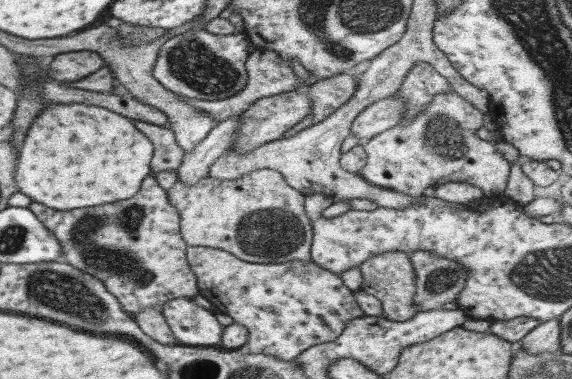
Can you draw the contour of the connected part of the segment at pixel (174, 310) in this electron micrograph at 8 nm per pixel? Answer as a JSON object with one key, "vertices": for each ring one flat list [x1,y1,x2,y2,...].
{"vertices":[[193,297,172,299,159,310,175,343,188,347,219,347,223,327,215,315,199,307]]}

